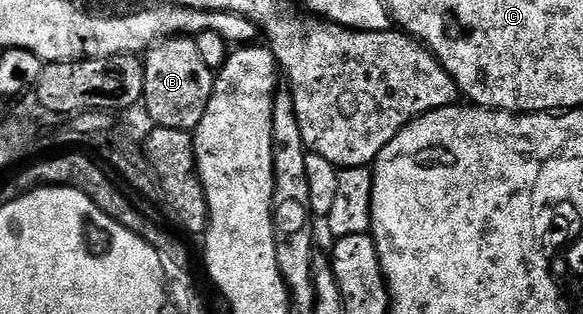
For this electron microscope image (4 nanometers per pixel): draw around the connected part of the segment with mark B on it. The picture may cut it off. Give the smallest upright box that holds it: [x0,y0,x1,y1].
[143,37,215,132]

